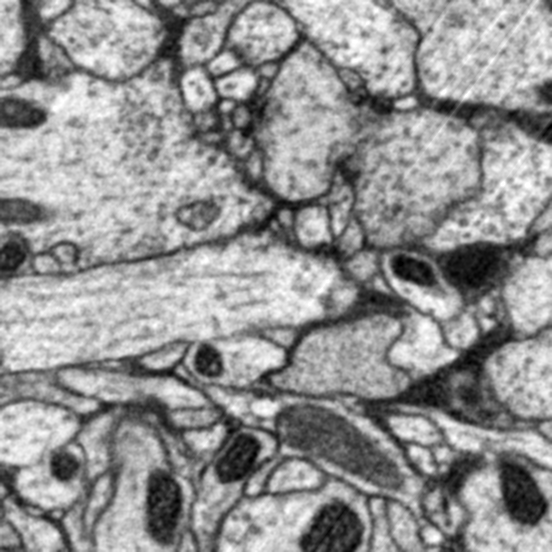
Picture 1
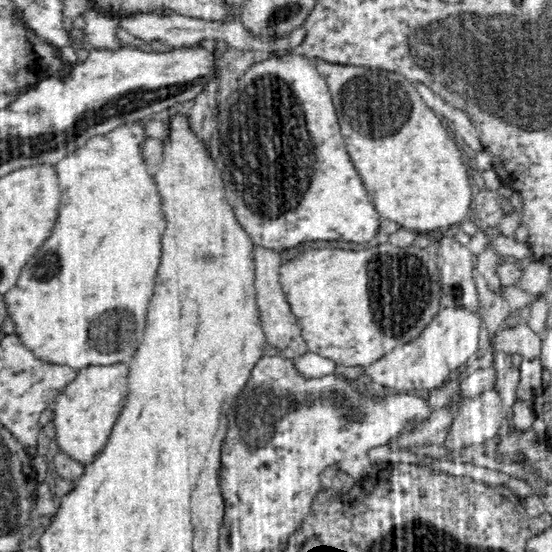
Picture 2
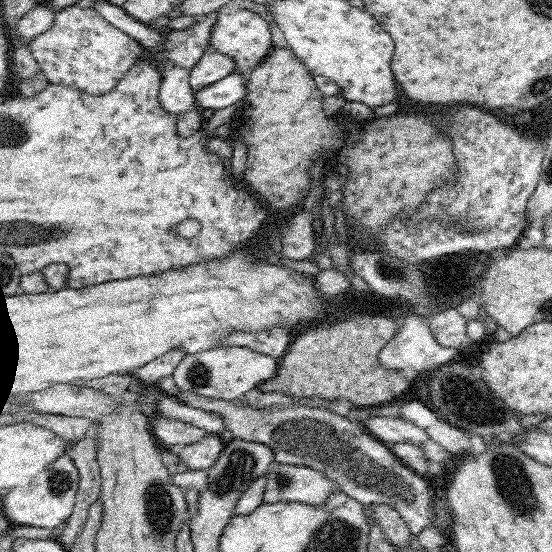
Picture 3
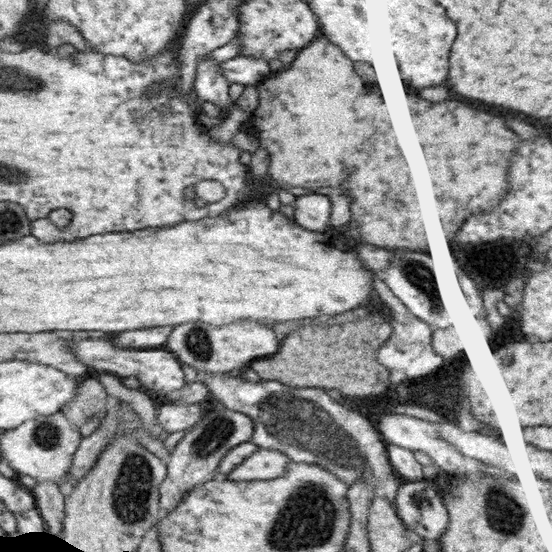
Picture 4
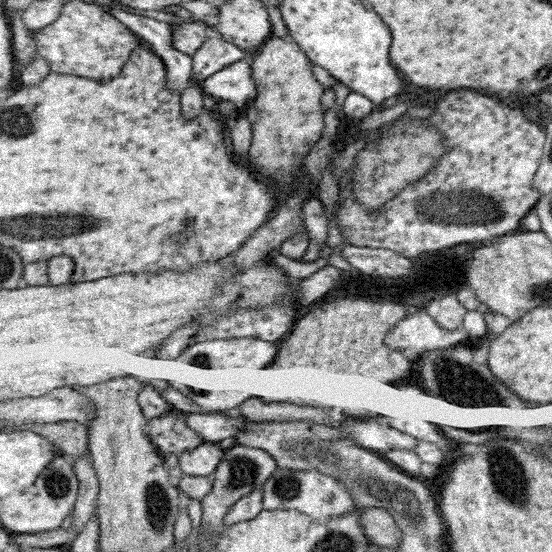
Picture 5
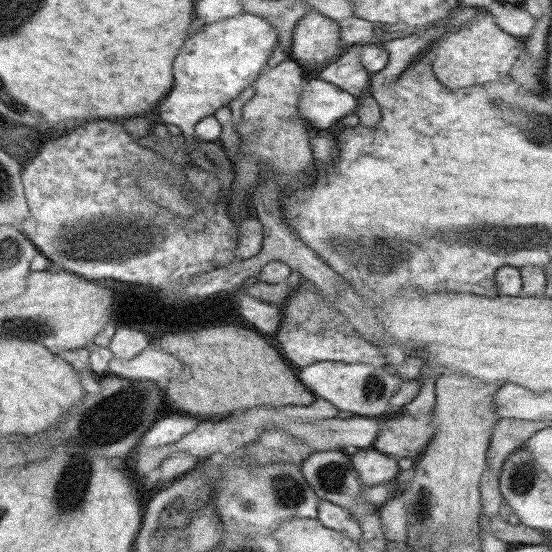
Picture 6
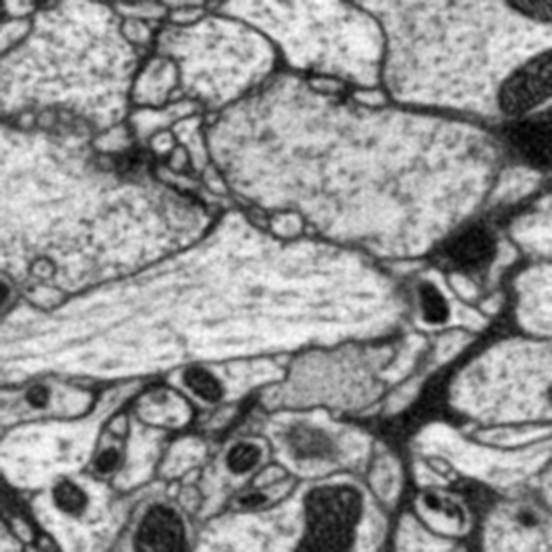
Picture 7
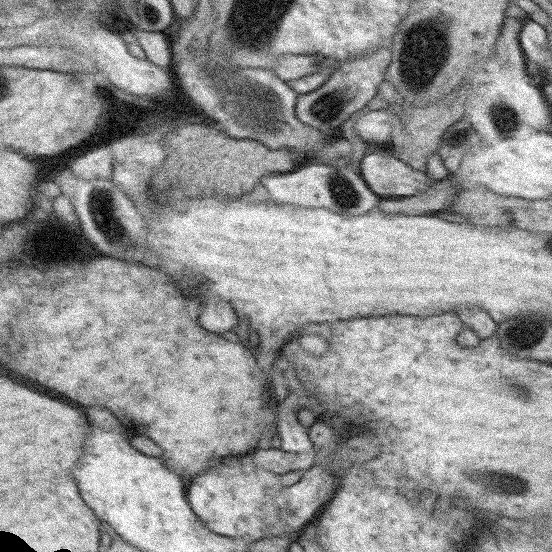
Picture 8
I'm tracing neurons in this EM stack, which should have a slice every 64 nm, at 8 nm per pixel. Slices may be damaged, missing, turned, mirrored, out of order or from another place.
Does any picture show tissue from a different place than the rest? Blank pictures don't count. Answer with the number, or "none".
2

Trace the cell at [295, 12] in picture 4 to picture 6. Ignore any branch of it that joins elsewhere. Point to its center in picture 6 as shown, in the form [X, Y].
[314, 38]

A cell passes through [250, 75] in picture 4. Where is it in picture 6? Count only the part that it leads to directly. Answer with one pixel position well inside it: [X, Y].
[320, 105]

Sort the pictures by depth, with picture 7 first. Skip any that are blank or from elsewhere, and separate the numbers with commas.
7, 8, 4, 1, 3, 5, 6

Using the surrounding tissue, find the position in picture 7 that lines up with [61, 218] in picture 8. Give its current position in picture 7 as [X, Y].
[468, 283]

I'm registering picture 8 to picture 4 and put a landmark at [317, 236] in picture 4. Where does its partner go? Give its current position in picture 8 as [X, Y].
[214, 288]

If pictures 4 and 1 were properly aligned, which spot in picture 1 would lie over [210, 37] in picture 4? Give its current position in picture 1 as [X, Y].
[193, 57]

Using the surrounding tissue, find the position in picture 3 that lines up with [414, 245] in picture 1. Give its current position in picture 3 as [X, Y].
[399, 250]

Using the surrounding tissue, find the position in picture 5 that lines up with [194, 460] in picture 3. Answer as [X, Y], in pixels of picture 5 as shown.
[194, 464]

